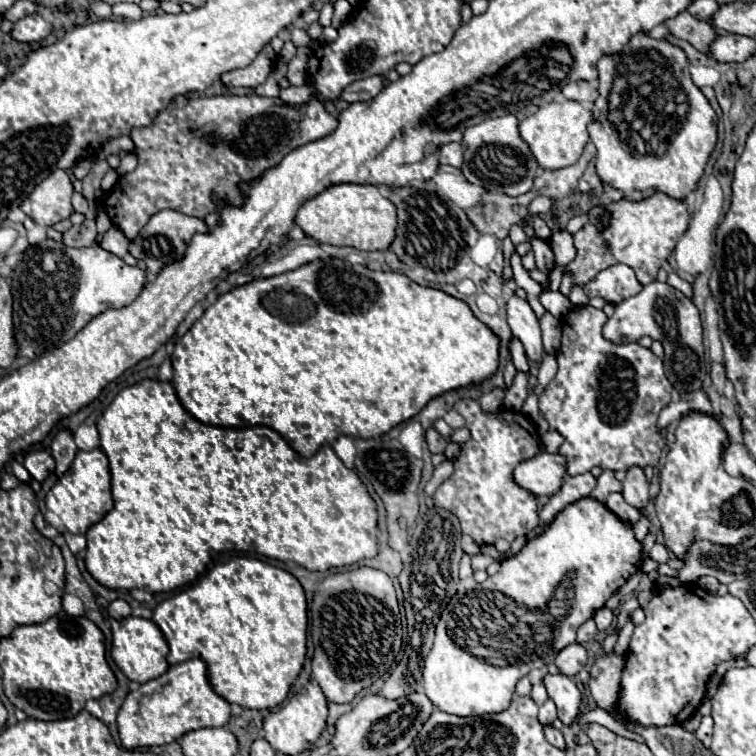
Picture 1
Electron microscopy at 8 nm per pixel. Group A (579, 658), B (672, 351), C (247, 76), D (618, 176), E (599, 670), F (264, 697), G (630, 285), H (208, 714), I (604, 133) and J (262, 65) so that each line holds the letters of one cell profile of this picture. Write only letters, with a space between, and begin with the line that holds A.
A
B
C J
D I
E
F
G
H

